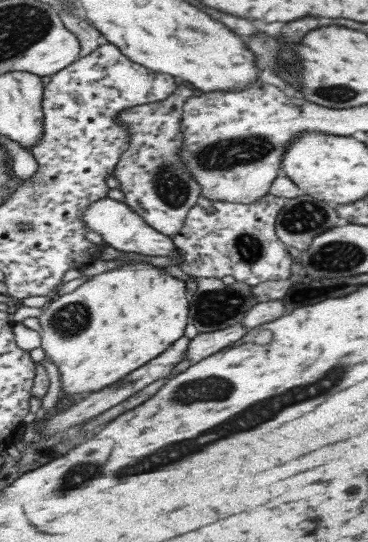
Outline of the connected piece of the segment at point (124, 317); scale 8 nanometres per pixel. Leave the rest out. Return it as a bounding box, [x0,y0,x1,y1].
[37,260,190,397]

